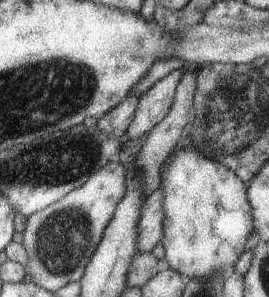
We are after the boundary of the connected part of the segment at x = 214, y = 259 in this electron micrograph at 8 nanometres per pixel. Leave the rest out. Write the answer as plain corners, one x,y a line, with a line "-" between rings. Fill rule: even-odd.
187,130
185,135
176,141
176,147
167,157
168,163
162,173
159,187
164,197
162,199
163,234
160,240
164,249
164,259
168,269
180,273
189,280
203,279
210,277
212,273
232,268
244,253
246,239
253,231
253,221
252,209
246,197
247,185
242,183
230,169
196,151
188,133

